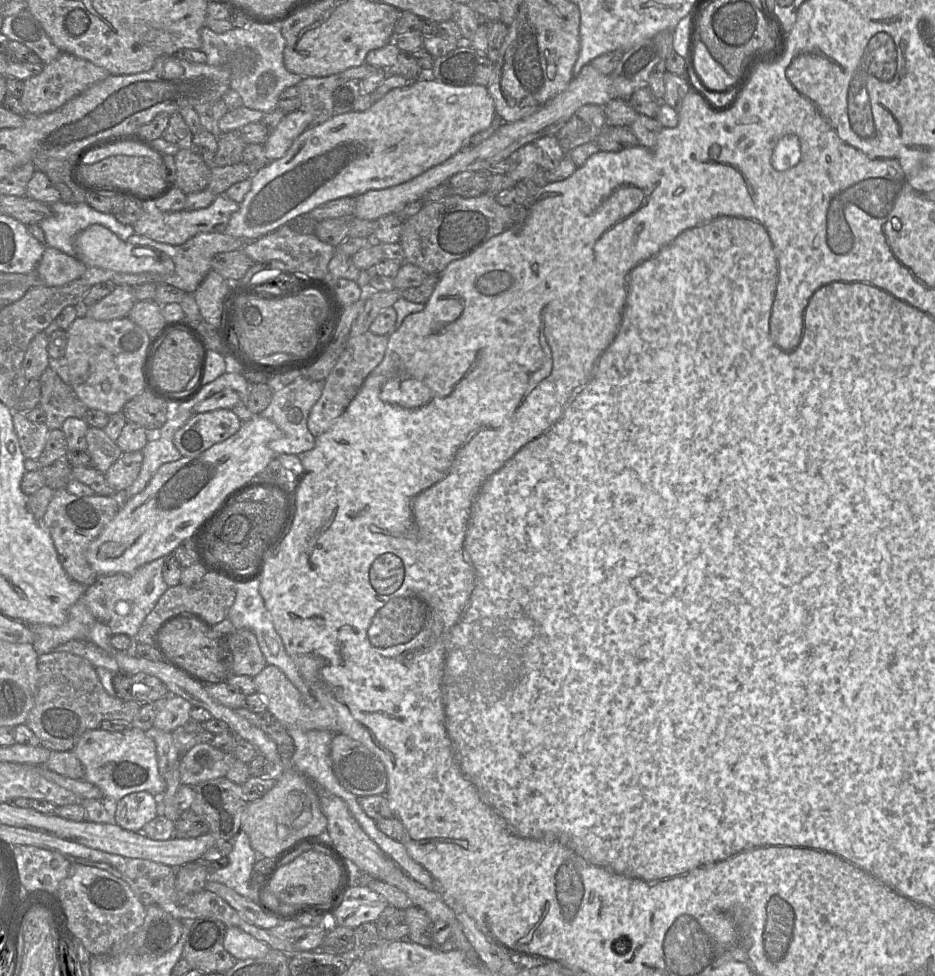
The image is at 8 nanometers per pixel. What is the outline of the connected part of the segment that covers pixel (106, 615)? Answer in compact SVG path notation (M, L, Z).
M161 557L130 573L100 576L86 588L83 595L84 603L97 620L108 624L113 635L125 634L133 638L168 589L162 574L164 563L165 557Z

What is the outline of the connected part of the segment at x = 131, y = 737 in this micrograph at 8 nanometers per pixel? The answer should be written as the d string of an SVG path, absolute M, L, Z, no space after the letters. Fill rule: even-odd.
M129 727L120 732L101 728L86 731L72 750L84 767L84 780L97 786L108 804L133 793L146 791L161 796L166 789L166 780L158 769L156 745L149 733Z

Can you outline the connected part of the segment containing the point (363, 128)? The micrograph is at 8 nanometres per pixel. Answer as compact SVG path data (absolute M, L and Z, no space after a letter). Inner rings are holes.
M425 75L420 79L410 81L408 85L402 88L395 88L385 94L381 99L376 101L369 109L363 112L350 111L348 113L333 115L330 119L317 126L308 127L292 143L286 154L277 159L270 161L266 166L257 170L251 177L251 188L245 195L236 212L232 214L225 229L225 233L237 237L258 239L282 225L293 223L296 219L306 216L314 208L339 198L356 197L364 194L369 190L380 190L389 188L412 178L419 176L431 167L438 165L461 148L463 143L474 134L487 129L494 117L496 116L494 100L491 97L488 88L481 85L454 86L440 82L434 78Z

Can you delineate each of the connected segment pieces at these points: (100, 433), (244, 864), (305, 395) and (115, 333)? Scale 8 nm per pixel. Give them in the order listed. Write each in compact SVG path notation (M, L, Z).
M89 426L86 441L86 451L90 455L92 467L104 474L123 453L101 428Z
M240 830L233 838L232 846L232 851L227 856L228 865L219 870L209 870L208 881L220 882L255 901L256 888L252 883L252 869L260 856L253 850L244 830Z
M305 372L285 387L271 386L273 397L269 406L260 414L273 421L282 432L282 437L269 442L269 448L276 454L295 454L310 451L315 446L315 437L308 429L308 417L314 404L319 400L324 388L324 381L313 381Z
M81 314L67 329L65 359L70 385L88 409L112 415L144 391L143 364L149 340L147 333L128 317L99 321Z

